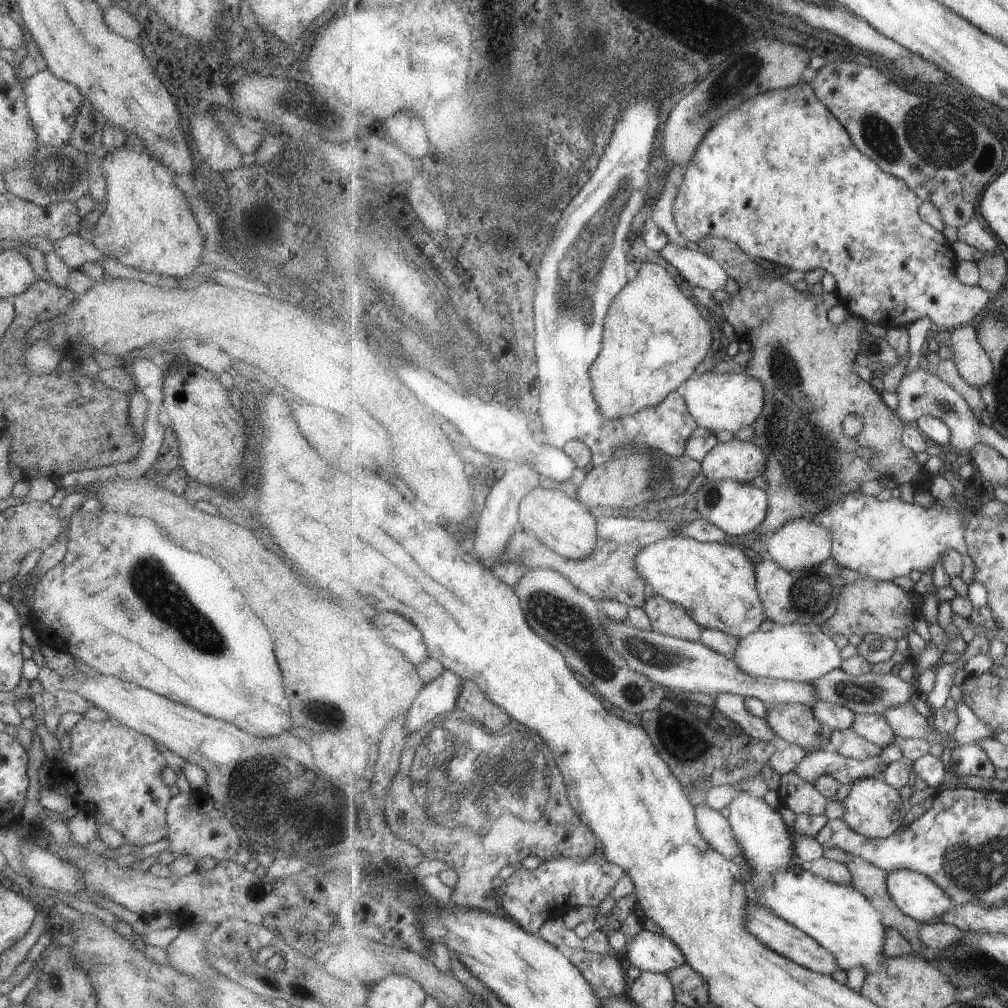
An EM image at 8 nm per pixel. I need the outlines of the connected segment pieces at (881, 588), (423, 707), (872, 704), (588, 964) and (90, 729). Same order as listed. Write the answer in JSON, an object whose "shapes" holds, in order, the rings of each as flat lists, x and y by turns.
{"shapes":[[[861,576,843,586,837,612,822,624,822,629,831,638,835,638,837,634,843,634,846,638,851,634,857,634,863,638,866,635,879,635,893,639,907,638,915,630,913,626,915,612,919,611,915,608,915,602,911,600,909,593,896,582]],[[445,668,445,672,439,674,439,678,426,684,415,697,409,710,407,737,421,730,425,724,435,720,437,716,455,710,457,698,461,696,465,683,461,676]],[[841,667,828,672,815,680,815,688,819,692,819,701,832,702,856,713,879,713,884,715,891,706,901,706,920,694,915,681,905,682,896,674,879,674,869,672,861,676,853,676]],[[575,950,569,956,571,962,583,971,583,976,589,980,599,1000,606,1002,615,996,626,994,627,976,623,972,623,957,616,950,609,954,595,954,591,950]],[[84,717,71,727,69,740,71,740,69,750,63,752,59,760,53,761,55,768,51,770,51,782,65,786,70,796,73,794,72,796,85,800,85,806,87,810,93,810,96,822,109,824,111,828,118,830,126,838,127,843,142,847,166,838,165,811,171,796,168,791,169,786,163,784,161,780,161,770,166,764,155,747,156,742,143,733,119,724,117,720,95,722]]]}

